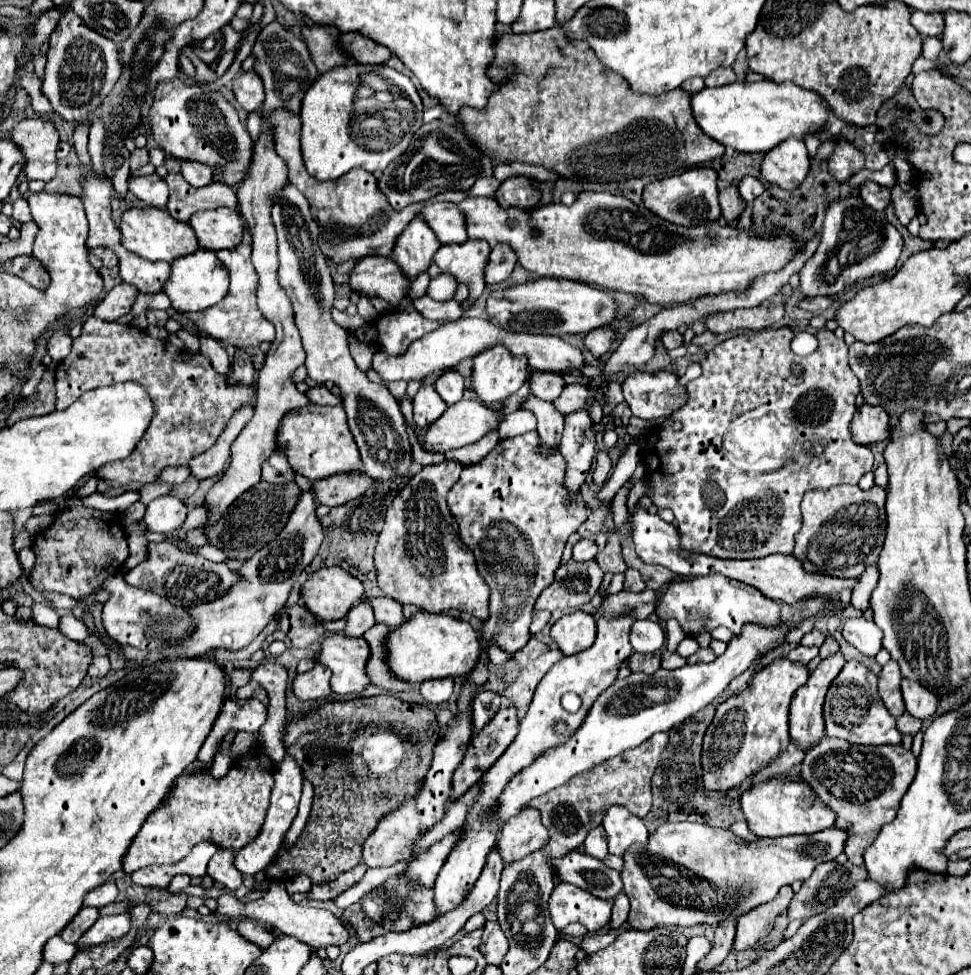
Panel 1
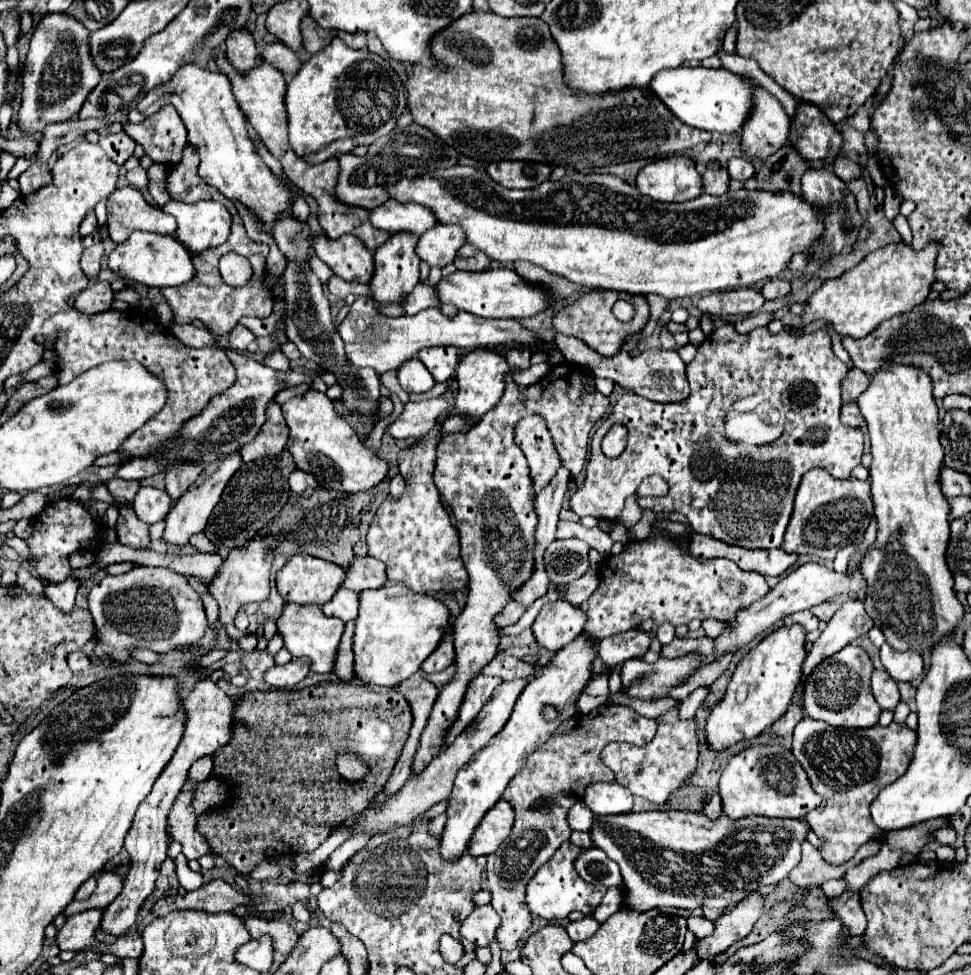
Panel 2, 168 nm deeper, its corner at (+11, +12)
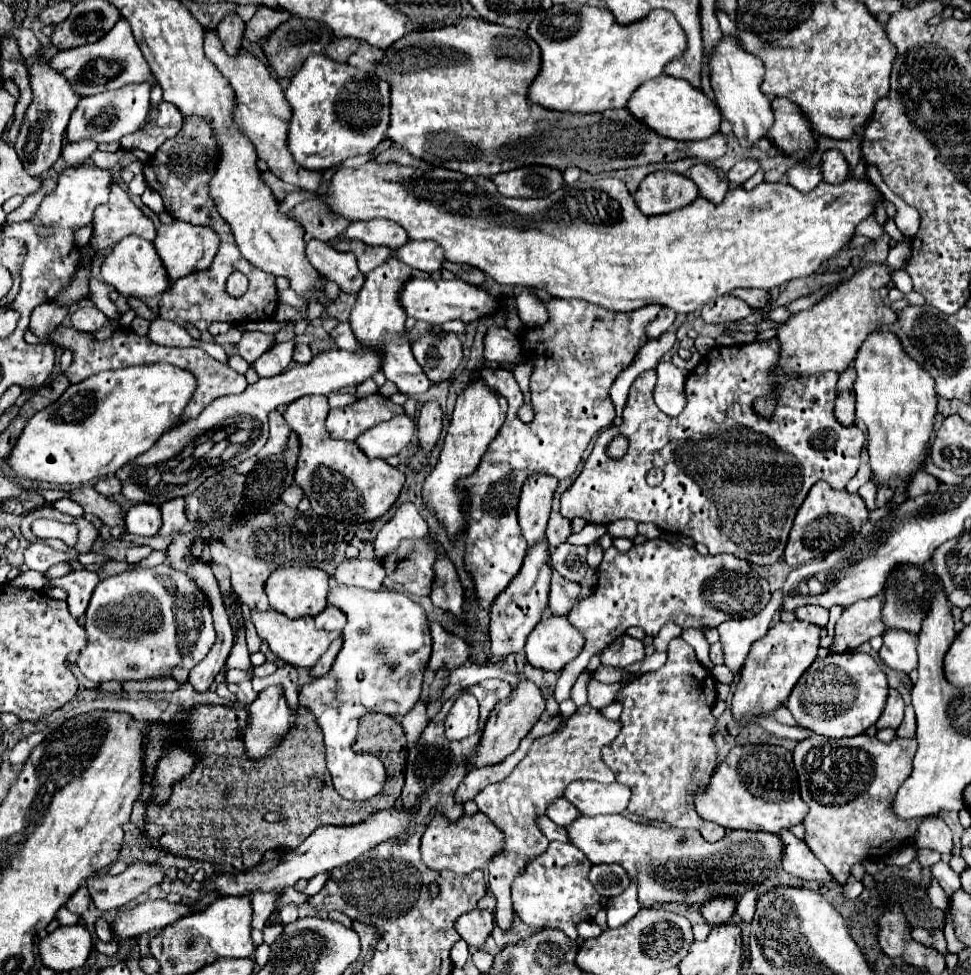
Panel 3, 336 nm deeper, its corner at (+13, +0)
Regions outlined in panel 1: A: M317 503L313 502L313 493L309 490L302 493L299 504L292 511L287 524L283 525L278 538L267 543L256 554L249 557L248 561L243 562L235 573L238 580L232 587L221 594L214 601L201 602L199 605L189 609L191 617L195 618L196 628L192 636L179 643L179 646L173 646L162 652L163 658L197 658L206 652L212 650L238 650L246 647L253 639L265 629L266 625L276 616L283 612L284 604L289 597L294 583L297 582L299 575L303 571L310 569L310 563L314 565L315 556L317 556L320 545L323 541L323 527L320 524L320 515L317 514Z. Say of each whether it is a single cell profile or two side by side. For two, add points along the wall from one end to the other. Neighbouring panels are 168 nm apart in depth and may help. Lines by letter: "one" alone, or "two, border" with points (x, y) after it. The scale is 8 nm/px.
A: one

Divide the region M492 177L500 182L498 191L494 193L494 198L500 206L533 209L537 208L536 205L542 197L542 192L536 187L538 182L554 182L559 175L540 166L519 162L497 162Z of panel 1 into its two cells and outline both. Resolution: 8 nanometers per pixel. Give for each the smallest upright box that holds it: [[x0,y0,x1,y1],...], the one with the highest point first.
[[493,162,559,183],[494,175,542,209]]

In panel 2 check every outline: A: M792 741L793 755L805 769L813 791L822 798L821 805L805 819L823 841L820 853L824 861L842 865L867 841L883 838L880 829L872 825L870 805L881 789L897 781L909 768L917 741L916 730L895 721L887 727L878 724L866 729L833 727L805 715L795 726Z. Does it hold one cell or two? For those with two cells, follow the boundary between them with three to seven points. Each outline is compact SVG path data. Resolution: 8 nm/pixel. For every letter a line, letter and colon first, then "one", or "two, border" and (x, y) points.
A: one

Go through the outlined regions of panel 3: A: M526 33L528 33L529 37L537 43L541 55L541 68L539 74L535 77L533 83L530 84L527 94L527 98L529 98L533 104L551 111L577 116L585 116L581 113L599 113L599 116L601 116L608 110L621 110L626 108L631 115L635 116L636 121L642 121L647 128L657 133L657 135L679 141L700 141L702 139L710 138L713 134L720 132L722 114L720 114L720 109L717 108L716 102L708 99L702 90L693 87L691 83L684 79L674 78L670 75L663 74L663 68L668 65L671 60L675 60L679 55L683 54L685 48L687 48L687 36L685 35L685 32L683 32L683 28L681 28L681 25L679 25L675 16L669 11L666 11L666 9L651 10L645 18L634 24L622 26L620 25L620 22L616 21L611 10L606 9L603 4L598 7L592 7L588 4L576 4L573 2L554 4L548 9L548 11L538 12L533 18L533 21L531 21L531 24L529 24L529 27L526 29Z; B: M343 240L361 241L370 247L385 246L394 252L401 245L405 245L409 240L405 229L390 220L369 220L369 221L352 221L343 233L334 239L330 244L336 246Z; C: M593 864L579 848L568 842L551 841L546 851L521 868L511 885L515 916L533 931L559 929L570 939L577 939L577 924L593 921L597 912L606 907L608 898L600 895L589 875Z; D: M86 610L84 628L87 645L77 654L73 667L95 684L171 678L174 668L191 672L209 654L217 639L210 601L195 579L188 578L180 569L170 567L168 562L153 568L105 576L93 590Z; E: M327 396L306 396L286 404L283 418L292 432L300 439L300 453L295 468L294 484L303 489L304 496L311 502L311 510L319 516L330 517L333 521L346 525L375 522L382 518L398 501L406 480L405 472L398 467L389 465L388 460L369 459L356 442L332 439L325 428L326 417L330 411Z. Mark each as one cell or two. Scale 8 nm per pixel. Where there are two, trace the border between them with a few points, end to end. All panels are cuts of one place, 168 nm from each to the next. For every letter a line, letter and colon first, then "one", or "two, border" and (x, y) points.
A: two, border (662, 74), (645, 80), (630, 95), (626, 102), (626, 107)
B: one
C: one
D: one
E: one

